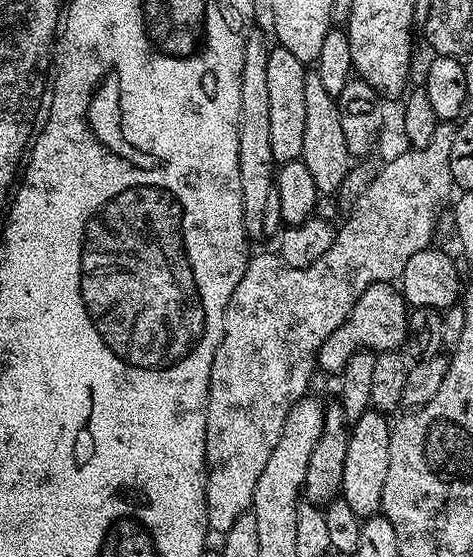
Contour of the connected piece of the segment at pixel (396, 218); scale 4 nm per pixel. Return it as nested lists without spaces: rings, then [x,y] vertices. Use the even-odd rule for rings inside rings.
[[[438,122],[435,137],[431,137],[431,145],[405,149],[402,155],[395,156],[390,163],[382,162],[375,181],[371,181],[367,193],[363,193],[363,197],[359,197],[357,206],[346,218],[350,219],[342,227],[338,226],[336,228],[331,249],[327,249],[327,253],[323,253],[323,257],[319,257],[319,261],[315,261],[306,267],[289,267],[282,263],[280,254],[277,253],[273,253],[273,255],[254,254],[250,258],[243,277],[239,277],[239,285],[235,285],[235,293],[231,293],[231,301],[227,301],[227,309],[223,317],[223,337],[213,354],[211,373],[209,374],[209,400],[205,410],[207,413],[207,425],[205,426],[205,469],[207,472],[205,504],[209,510],[207,521],[209,522],[210,532],[226,533],[242,514],[252,508],[255,485],[259,485],[259,473],[263,473],[263,468],[267,466],[267,460],[271,458],[271,449],[275,449],[275,445],[279,441],[279,433],[283,433],[283,421],[287,421],[287,413],[291,413],[291,405],[295,405],[299,400],[306,398],[308,391],[305,390],[308,389],[309,382],[313,379],[313,371],[315,372],[317,367],[319,345],[323,345],[323,341],[327,341],[327,337],[331,337],[331,333],[335,333],[335,329],[339,329],[339,325],[343,325],[343,321],[347,321],[351,309],[355,309],[355,301],[359,301],[359,297],[363,297],[363,289],[367,289],[376,283],[393,283],[403,273],[403,265],[407,265],[407,261],[411,261],[411,257],[415,253],[424,251],[434,242],[433,229],[437,223],[437,210],[448,201],[449,194],[455,191],[449,158],[451,157],[451,145],[456,136],[457,127],[452,122]]]

